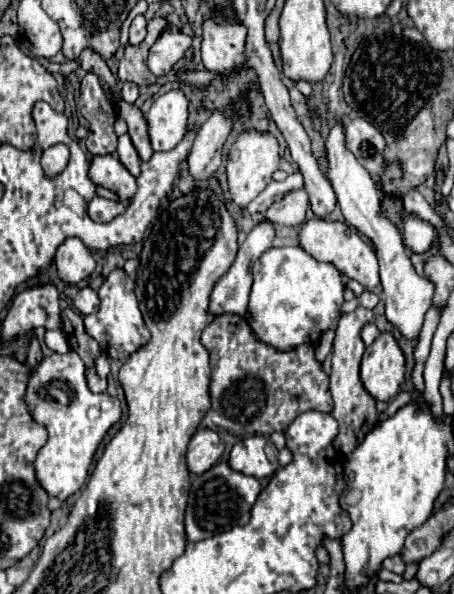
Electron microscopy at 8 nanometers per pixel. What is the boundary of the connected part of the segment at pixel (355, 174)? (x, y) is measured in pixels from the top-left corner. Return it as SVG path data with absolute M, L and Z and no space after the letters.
M336 120L336 124L328 132L326 154L328 154L328 180L332 184L332 190L338 198L338 206L346 222L354 226L360 234L364 234L368 240L372 240L376 248L376 256L380 262L380 278L384 286L382 298L386 302L386 318L406 338L416 338L420 334L424 314L432 302L434 286L430 284L430 280L414 272L414 266L404 252L406 246L402 240L402 232L386 216L380 214L380 192L376 188L376 182L372 180L370 172L358 164L352 152L348 152L348 146L344 144L344 122L342 120Z

